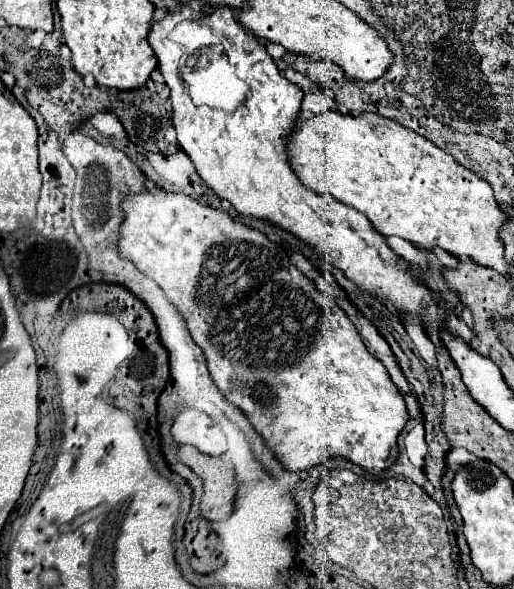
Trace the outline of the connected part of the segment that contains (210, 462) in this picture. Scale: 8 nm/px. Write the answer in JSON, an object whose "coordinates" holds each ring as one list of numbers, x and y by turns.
{"coordinates":[[181,446,179,458,203,480,201,512,207,520,225,520,233,512,233,500,239,488,233,462,227,456,207,456,195,446]]}

